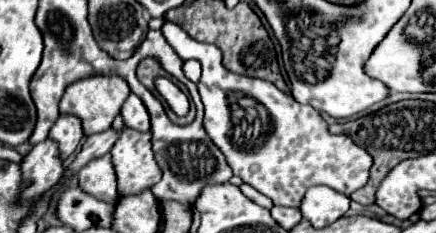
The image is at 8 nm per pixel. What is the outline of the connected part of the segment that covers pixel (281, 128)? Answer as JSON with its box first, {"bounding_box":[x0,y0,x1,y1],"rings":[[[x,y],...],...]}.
{"bounding_box":[162,21,372,207],"rings":[[[166,21],[162,33],[180,59],[194,57],[202,63],[202,79],[198,83],[198,91],[204,103],[204,129],[208,137],[214,141],[214,145],[224,153],[234,175],[238,175],[244,183],[252,185],[256,191],[270,197],[274,205],[286,205],[286,207],[300,207],[304,193],[312,185],[326,185],[340,193],[356,191],[358,185],[366,185],[368,171],[372,167],[370,153],[358,147],[348,135],[332,135],[328,131],[328,123],[322,119],[322,115],[316,109],[298,103],[294,97],[282,93],[278,87],[274,87],[268,81],[236,75],[224,69],[222,53],[216,45],[194,41],[176,23]]]}

